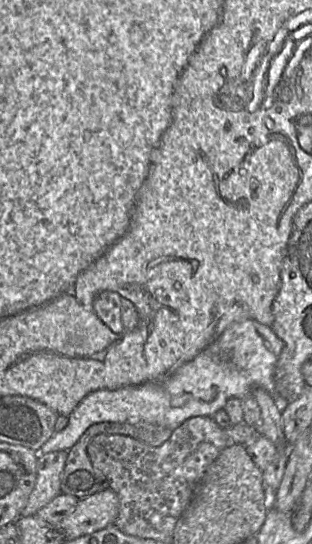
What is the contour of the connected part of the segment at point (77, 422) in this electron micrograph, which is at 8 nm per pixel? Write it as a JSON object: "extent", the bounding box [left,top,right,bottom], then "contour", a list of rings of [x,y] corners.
{"extent":[39,319,289,454],"contour":[[[251,319],[236,322],[205,350],[161,380],[117,390],[100,389],[86,395],[69,415],[67,426],[54,432],[39,454],[69,451],[90,426],[101,422],[151,423],[174,430],[189,418],[212,416],[224,409],[229,398],[242,400],[252,395],[255,388],[265,390],[283,409],[289,401],[277,394],[274,382],[275,366],[282,349],[283,342],[270,326]]]}

